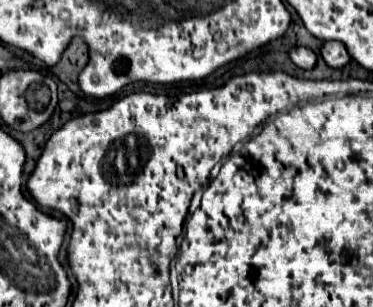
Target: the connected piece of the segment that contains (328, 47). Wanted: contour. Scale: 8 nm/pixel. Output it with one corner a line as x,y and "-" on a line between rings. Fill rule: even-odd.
328,40
328,42
322,44
320,56
322,56
324,62
326,62
328,66
332,66
332,68
342,68
342,66
350,60
350,56
348,56
348,52
346,52
346,46
344,46
342,42
332,42
332,40

